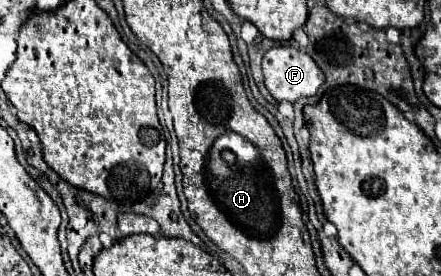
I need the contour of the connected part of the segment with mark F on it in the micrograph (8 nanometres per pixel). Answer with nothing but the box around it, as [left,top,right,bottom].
[263,47,323,101]

